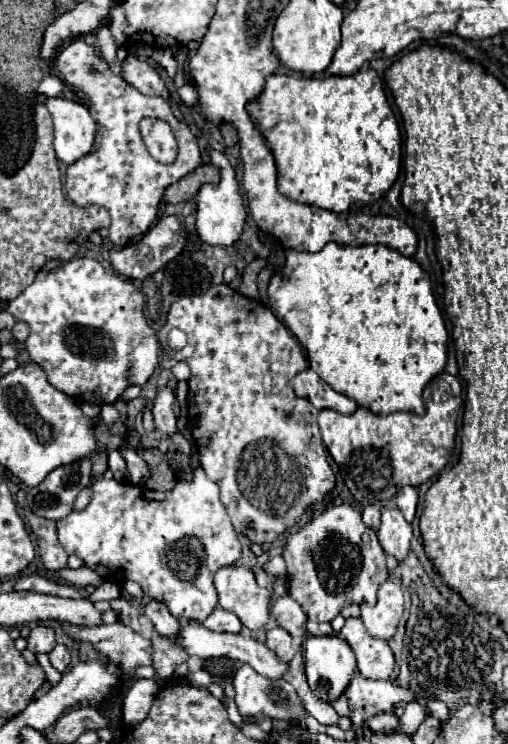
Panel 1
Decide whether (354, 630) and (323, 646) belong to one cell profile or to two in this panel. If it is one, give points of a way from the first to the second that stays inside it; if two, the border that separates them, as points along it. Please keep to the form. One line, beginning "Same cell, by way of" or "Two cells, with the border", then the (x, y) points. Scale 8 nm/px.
Two cells, with the border (338, 636), (340, 638), (343, 638), (343, 641), (346, 641), (349, 644), (349, 647), (351, 647), (351, 649), (353, 650), (357, 664), (356, 672)

